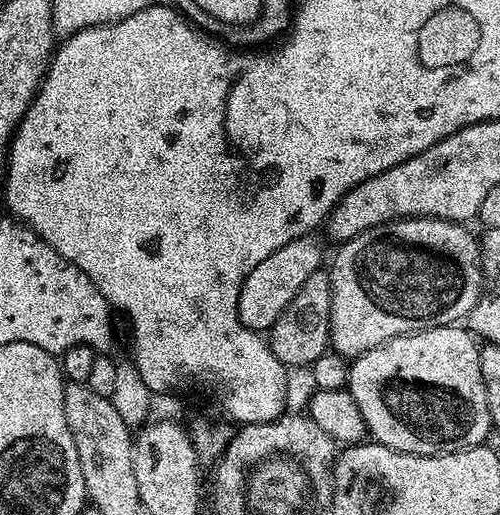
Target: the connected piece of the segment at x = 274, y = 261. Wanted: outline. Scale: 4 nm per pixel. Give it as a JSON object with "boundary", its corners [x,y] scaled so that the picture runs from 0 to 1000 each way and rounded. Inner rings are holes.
{"boundary":[[[622,454],[590,462],[568,482],[546,489],[536,503],[522,505],[492,538],[482,575],[476,577],[476,614],[494,637],[518,647],[540,643],[610,544],[644,518],[646,485],[628,462]]]}

